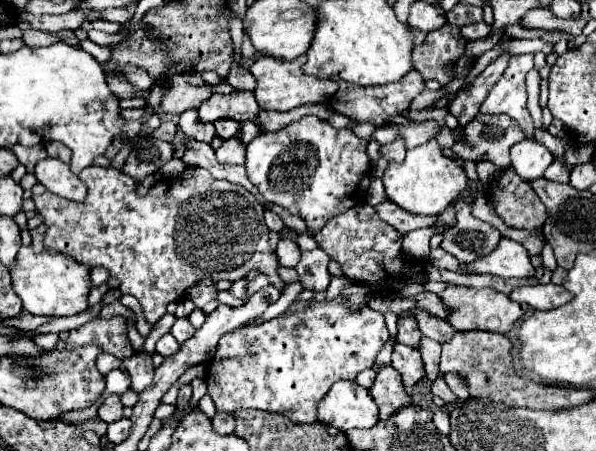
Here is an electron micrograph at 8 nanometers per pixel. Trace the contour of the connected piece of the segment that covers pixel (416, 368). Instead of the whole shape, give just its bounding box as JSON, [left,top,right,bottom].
[392,344,424,386]

